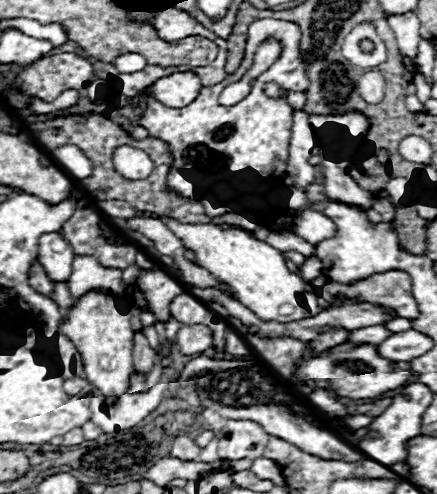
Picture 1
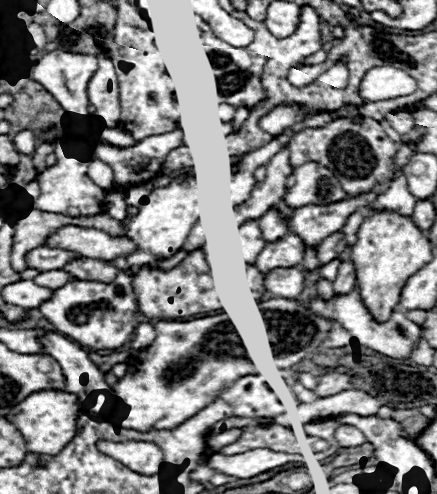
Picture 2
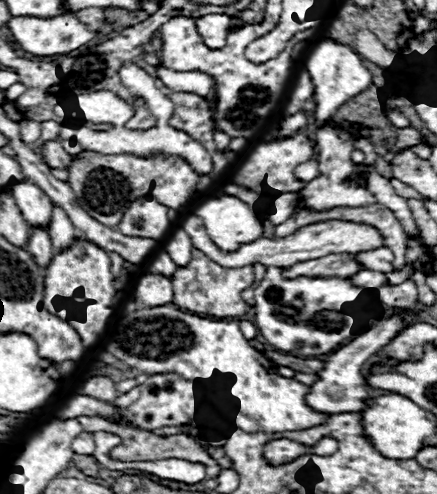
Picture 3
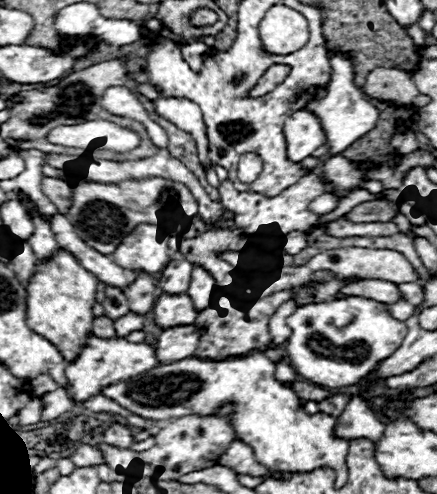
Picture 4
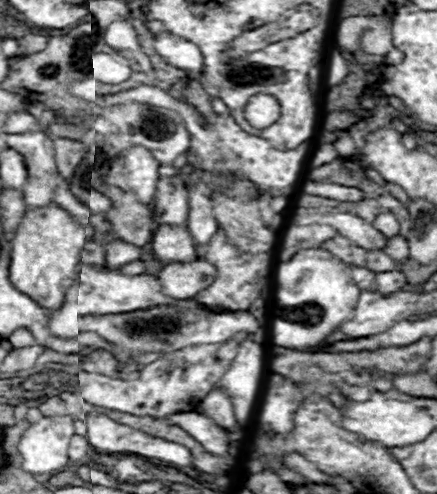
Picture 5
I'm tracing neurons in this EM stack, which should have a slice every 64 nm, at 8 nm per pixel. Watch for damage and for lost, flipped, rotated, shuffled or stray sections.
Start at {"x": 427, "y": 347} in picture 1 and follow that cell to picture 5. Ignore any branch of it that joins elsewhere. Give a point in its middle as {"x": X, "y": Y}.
{"x": 392, "y": 281}

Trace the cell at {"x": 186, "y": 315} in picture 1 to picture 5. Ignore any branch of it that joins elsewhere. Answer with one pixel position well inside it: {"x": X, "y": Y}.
{"x": 174, "y": 243}

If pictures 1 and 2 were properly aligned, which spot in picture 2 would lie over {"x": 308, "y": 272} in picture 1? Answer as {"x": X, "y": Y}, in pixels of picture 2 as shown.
{"x": 118, "y": 215}

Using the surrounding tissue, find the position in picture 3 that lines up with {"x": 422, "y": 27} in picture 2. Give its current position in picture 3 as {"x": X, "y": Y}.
{"x": 39, "y": 58}

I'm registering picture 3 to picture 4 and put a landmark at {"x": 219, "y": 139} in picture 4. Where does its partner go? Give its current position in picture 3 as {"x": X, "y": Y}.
{"x": 239, "y": 105}

